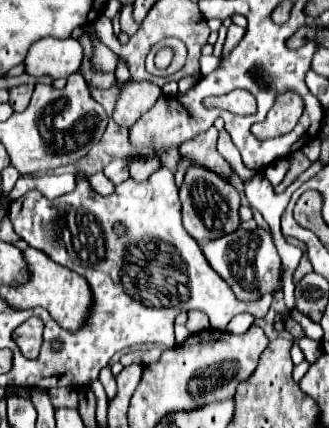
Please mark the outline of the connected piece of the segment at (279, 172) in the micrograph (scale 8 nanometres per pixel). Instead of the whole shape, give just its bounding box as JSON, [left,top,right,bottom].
[264,158,289,186]

